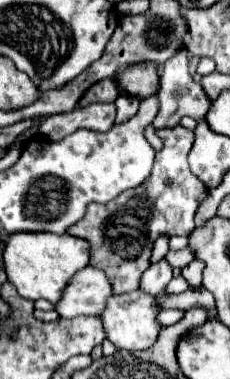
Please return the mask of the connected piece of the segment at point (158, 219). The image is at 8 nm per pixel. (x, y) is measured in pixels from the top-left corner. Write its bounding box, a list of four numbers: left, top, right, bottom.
[66,126,208,294]

